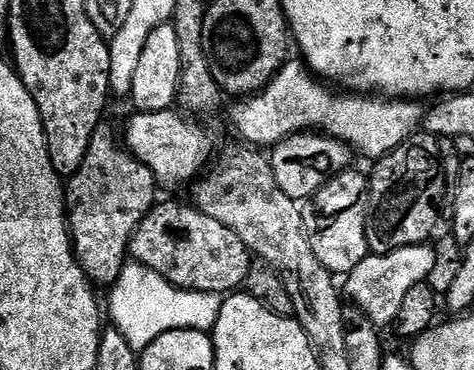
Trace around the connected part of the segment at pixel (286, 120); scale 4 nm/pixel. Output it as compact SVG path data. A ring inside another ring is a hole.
M286 61L280 73L262 91L234 102L237 104L233 107L233 127L249 142L246 144L257 149L272 149L292 135L324 133L376 161L418 134L427 114L426 108L417 104L420 102L409 97L342 93L315 77L304 62L293 62Z

